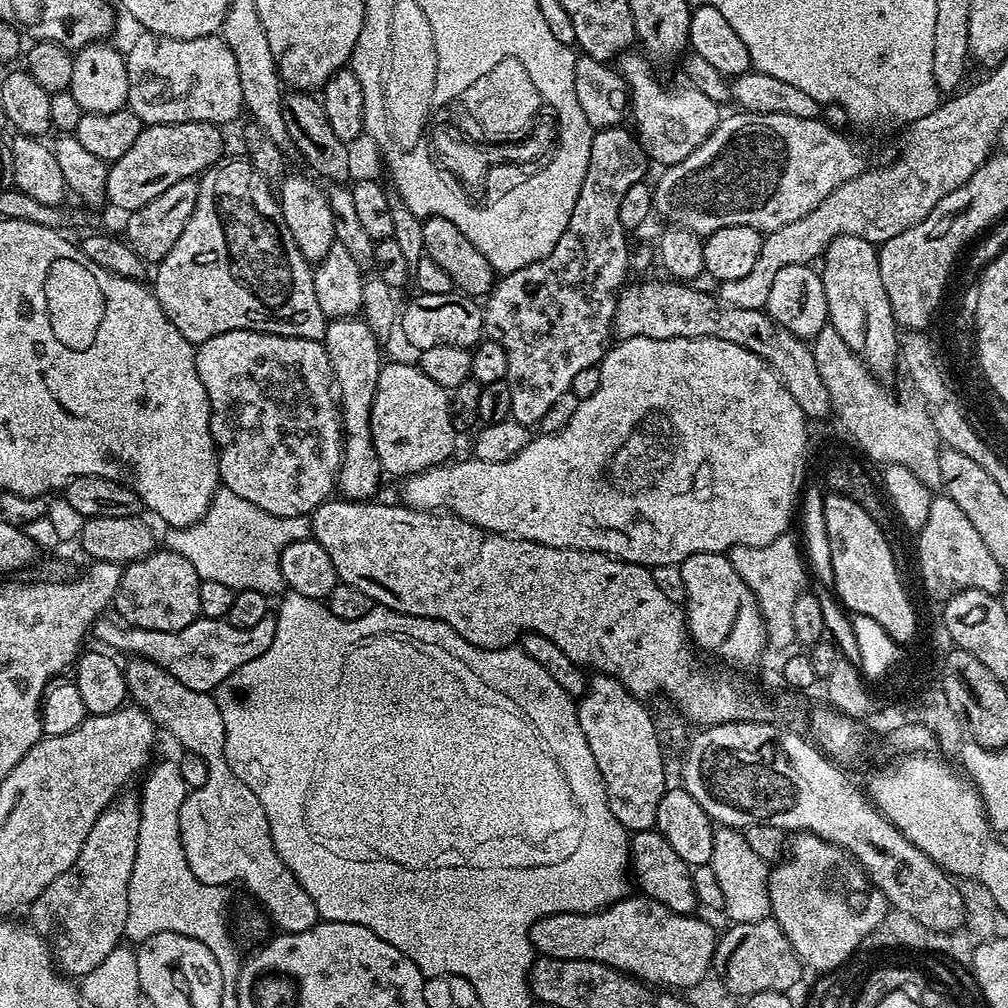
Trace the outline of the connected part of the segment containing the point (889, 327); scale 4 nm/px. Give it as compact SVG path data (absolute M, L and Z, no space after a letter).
M839 236L825 250L823 264L819 274L826 290L828 324L842 334L846 346L863 360L873 376L884 378L887 372L898 368L898 325L886 286L882 286L877 245L866 242L866 238Z

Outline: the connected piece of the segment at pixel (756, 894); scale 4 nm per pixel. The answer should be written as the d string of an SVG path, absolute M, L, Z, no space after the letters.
M719 827L714 830L714 849L711 850L710 865L722 887L725 913L733 923L760 921L767 919L771 913L769 906L768 878L770 868L767 861L758 857L746 841L743 831Z

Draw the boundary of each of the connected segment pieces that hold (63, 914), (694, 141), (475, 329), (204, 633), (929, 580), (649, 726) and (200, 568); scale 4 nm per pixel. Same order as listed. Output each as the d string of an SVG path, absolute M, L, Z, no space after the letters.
M125 791L116 797L108 809L98 818L98 822L94 822L94 826L90 830L90 834L86 834L86 842L82 842L82 850L78 854L78 858L74 862L74 866L70 866L70 870L66 870L58 878L54 878L54 882L50 882L50 886L46 886L46 890L42 890L42 894L38 894L38 898L33 900L30 905L32 911L31 927L41 934L49 932L52 935L50 939L50 951L54 957L55 963L58 965L59 971L65 977L82 978L86 974L90 974L90 970L94 970L94 966L98 966L102 962L102 958L106 958L106 954L110 954L114 949L121 947L122 941L125 939L124 927L126 926L126 918L128 917L128 887L130 886L130 874L134 870L134 854L138 850L138 826L140 825L140 798L135 791Z
M632 50L621 55L618 60L618 71L628 85L630 93L630 116L636 119L635 135L638 137L649 161L660 163L660 166L682 162L715 130L722 119L721 105L710 102L702 90L690 86L684 88L667 88L655 76L653 65L639 51Z
M459 290L452 292L424 292L408 305L403 305L398 316L398 328L416 350L434 346L458 346L469 350L476 347L485 335L484 309L473 297Z
M272 614L262 618L258 626L249 628L230 626L227 619L198 618L193 624L177 632L142 630L125 626L115 619L112 620L100 618L95 621L94 636L96 632L96 640L100 643L97 645L116 654L129 652L127 654L129 657L154 662L167 670L174 678L178 678L182 686L190 686L190 690L206 693L211 693L216 689L227 676L234 674L236 668L246 666L246 662L258 658L258 654L265 652L268 648L268 641L276 632L276 618Z
M947 494L937 495L933 499L930 518L926 518L926 526L920 528L918 539L920 541L916 544L916 552L920 555L920 576L930 595L947 598L971 588L996 594L1005 587L1005 569L994 562L994 554L986 550L986 542L982 542L970 518L958 510L958 506Z
M596 674L589 679L588 688L579 697L576 713L582 726L584 742L590 746L592 763L595 771L602 778L604 789L608 795L608 809L618 818L618 822L627 828L629 833L647 832L655 829L658 818L658 802L662 802L666 791L664 784L664 755L656 732L654 716L648 713L648 708L641 697L636 696L622 682L612 676Z
M222 488L217 491L212 499L212 504L207 514L196 524L188 528L173 529L169 531L166 540L167 549L174 553L180 553L200 576L201 580L220 582L223 585L233 586L235 589L258 589L263 592L271 592L281 595L286 588L283 574L280 572L280 554L296 538L292 532L297 521L289 517L276 517L264 512L238 495Z

